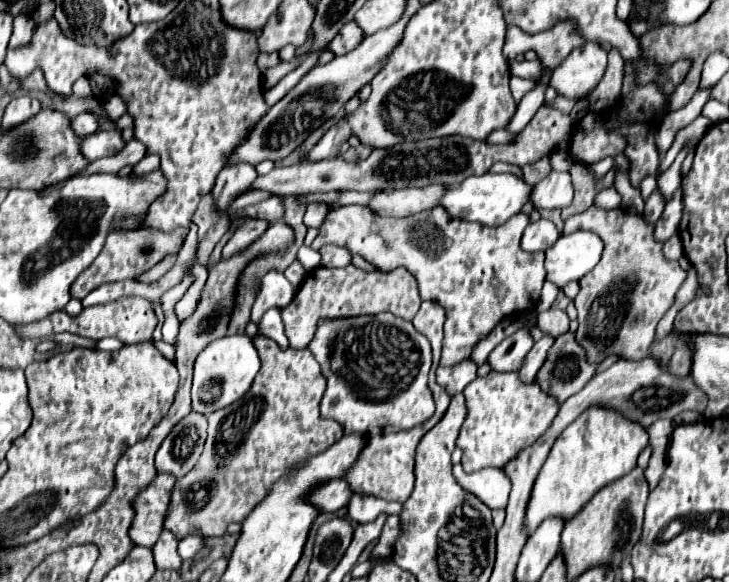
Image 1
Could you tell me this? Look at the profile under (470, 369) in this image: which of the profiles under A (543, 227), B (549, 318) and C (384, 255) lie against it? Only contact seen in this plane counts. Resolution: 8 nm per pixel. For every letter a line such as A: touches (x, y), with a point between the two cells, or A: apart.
A: apart
B: apart
C: touches (455, 364)

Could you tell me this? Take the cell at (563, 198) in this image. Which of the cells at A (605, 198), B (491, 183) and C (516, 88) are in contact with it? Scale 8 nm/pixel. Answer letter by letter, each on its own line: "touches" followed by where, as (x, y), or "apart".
A: apart
B: touches (530, 193)
C: apart

